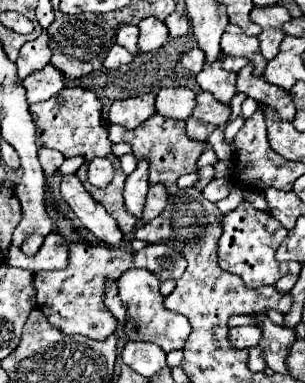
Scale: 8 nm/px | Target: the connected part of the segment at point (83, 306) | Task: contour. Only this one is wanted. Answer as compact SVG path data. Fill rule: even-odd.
M60 215L56 221L56 231L66 239L68 243L68 267L62 271L38 271L34 273L34 285L36 285L36 299L42 313L48 317L48 321L58 327L62 333L68 335L86 335L90 339L106 339L116 329L116 319L104 305L104 291L106 281L118 281L120 275L124 275L128 269L146 269L152 271L158 279L166 277L178 281L187 267L187 262L174 247L166 243L154 243L146 245L140 251L124 251L120 247L108 247L108 245L90 245L82 239L78 239L74 223ZM160 257L176 257L176 269L160 269Z

